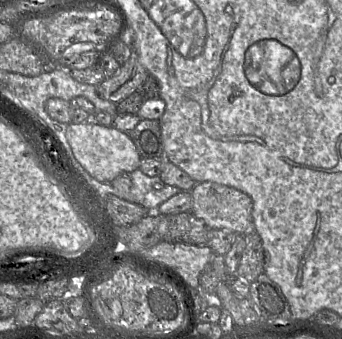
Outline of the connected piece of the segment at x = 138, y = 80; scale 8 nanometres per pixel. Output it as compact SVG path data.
M132 42L132 53L130 58L121 65L120 69L113 76L106 78L103 82L96 86L97 93L101 98L105 100L118 103L134 93L137 88L147 79L148 76L148 71L141 65L138 60L137 53L133 49Z

